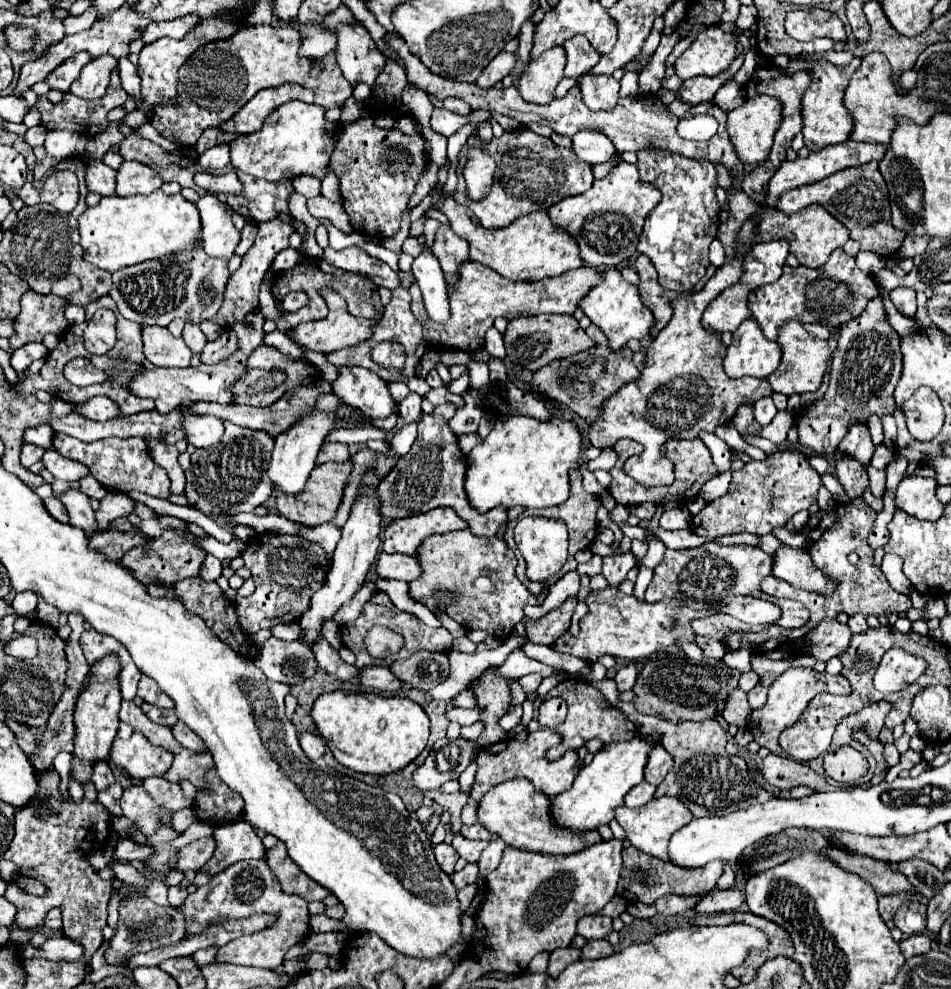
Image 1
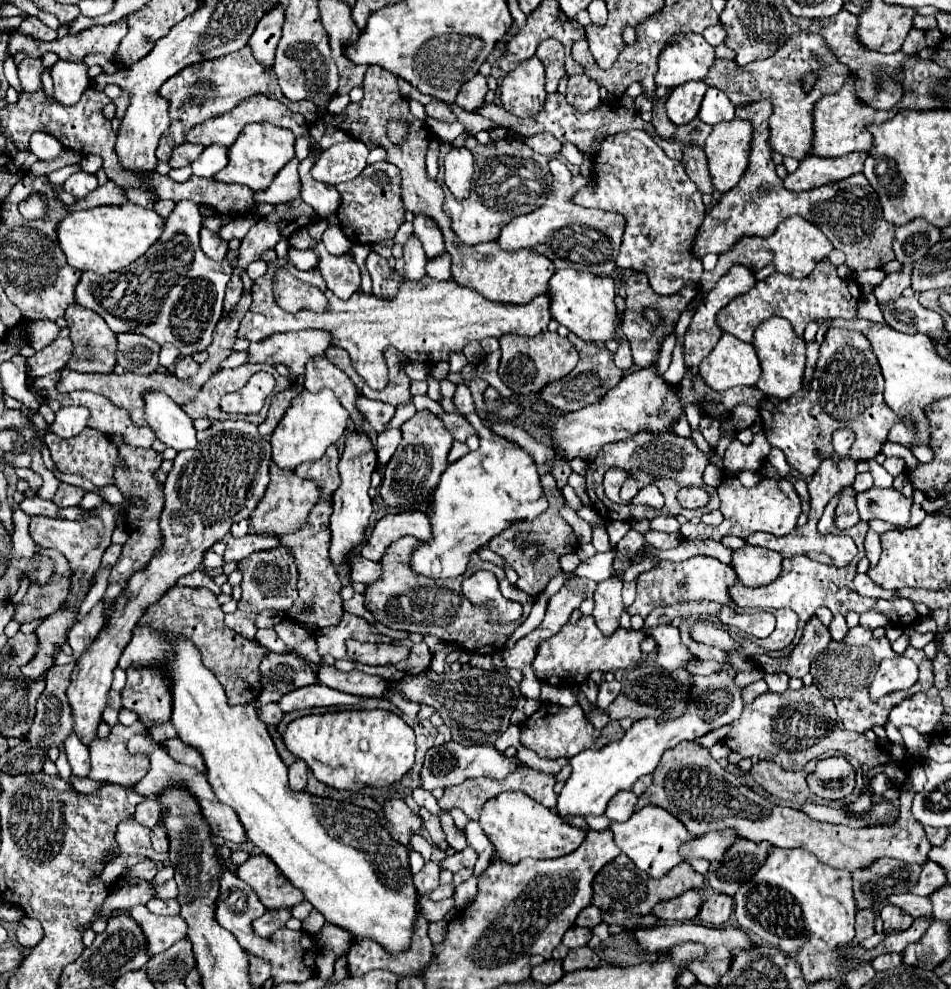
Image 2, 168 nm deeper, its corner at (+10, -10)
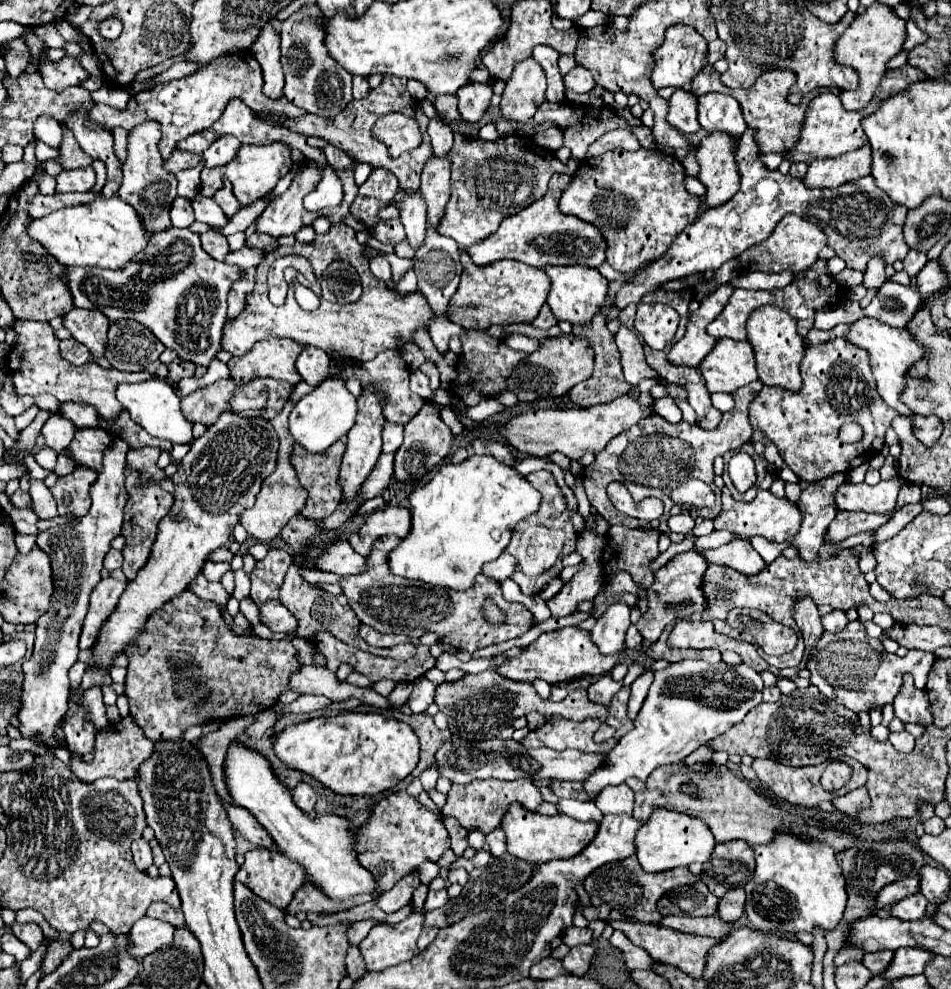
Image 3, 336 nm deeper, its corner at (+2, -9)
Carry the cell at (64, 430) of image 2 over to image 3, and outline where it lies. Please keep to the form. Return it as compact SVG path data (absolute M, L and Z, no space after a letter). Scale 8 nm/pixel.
M56 412L48 418L48 422L42 428L42 436L46 440L46 444L50 448L54 448L56 452L64 452L66 446L72 442L76 432L76 426L70 418L66 418L64 414Z

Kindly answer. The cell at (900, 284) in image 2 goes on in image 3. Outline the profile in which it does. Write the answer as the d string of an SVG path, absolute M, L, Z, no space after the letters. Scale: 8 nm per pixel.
M910 250L902 262L904 262L904 270L906 270L908 276L912 278L912 276L916 276L916 274L922 270L922 266L928 262L928 258L926 258L926 254L922 254L922 252Z

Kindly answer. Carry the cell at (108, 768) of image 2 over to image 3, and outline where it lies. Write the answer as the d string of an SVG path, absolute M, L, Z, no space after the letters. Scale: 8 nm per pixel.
M122 718L116 724L106 726L104 730L98 732L96 736L96 748L94 748L94 760L92 762L82 762L78 758L72 758L72 772L82 780L82 782L94 782L98 778L106 778L112 776L116 780L134 780L138 776L138 768L144 760L148 760L148 756L154 754L156 742L146 740L144 732L138 728L138 724L134 724L134 720Z

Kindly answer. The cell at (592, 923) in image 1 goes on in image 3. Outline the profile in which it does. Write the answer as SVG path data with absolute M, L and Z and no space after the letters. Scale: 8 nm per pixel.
M572 926L572 928L568 928L564 932L562 942L566 946L570 946L570 948L572 946L580 946L580 944L590 944L592 942L592 930L590 928L576 928L576 926Z

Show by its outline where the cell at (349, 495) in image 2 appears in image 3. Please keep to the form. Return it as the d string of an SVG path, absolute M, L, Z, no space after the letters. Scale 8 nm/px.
M364 388L362 396L358 398L358 416L356 416L356 424L354 428L348 432L348 444L346 444L346 452L342 458L342 466L340 466L340 486L342 486L342 502L346 500L356 500L362 492L362 484L366 480L366 476L370 476L374 464L378 462L378 456L382 454L382 424L384 424L384 416L382 416L382 406L380 406L380 398L376 394L374 388Z

